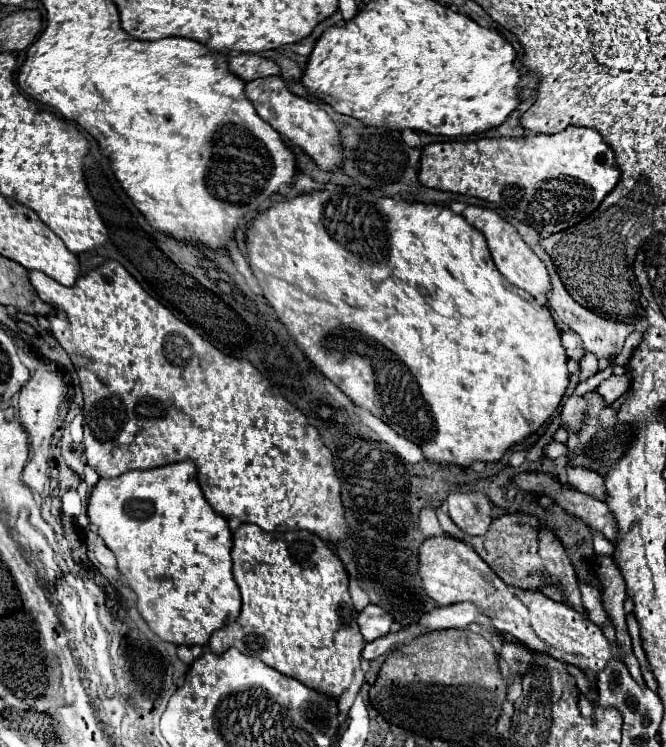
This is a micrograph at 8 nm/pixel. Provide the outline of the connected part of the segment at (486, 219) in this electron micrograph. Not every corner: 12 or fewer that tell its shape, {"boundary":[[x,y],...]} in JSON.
{"boundary":[[492,208],[462,216],[486,236],[494,264],[532,296],[550,290],[544,262]]}

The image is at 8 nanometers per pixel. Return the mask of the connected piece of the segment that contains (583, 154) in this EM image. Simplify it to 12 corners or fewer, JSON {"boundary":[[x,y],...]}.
{"boundary":[[596,130],[424,146],[420,184],[542,238],[620,180]]}

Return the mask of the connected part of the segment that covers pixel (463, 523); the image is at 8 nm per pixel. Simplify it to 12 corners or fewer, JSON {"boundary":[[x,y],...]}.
{"boundary":[[450,492],[448,516],[470,536],[492,524],[484,492]]}

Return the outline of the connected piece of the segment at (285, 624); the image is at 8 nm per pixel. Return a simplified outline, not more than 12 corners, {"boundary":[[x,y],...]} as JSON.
{"boundary":[[234,532],[234,646],[334,698],[364,682],[344,564],[310,532]]}

